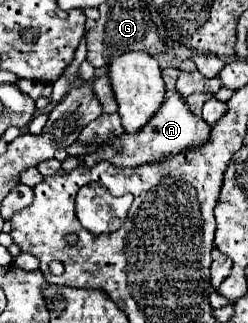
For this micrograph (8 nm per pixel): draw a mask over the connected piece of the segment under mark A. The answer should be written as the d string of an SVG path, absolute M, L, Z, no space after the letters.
M163 69L163 81L167 87L165 101L163 101L161 109L153 115L153 119L139 133L135 133L135 135L123 133L121 137L111 137L109 141L105 141L103 149L83 157L83 163L91 167L97 161L105 159L105 161L111 161L113 165L119 165L119 167L137 167L137 165L145 165L151 161L173 157L173 155L179 155L181 151L189 151L189 149L203 145L209 139L211 127L201 117L195 117L189 111L189 107L185 105L185 99L175 89L177 77L179 77L179 69Z

